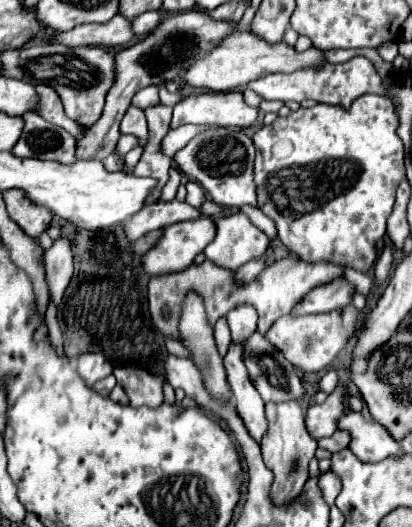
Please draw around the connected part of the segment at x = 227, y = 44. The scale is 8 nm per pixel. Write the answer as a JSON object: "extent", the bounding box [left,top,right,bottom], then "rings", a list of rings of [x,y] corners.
{"extent":[184,32,326,90],"rings":[[[234,32],[224,38],[204,60],[194,62],[194,66],[190,66],[190,70],[184,74],[184,80],[198,88],[234,90],[274,72],[296,72],[298,68],[314,68],[314,64],[326,64],[324,52],[314,46],[304,52],[298,52],[286,42],[270,44],[260,36],[254,36],[252,32]]]}

